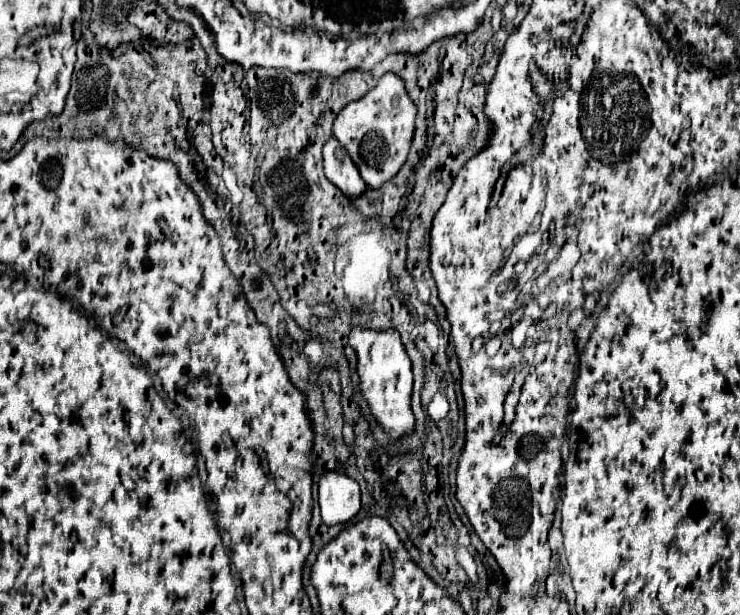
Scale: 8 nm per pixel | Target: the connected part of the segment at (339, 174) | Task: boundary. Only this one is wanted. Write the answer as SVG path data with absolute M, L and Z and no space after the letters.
M331 137L323 147L323 165L327 179L347 197L359 197L367 189L367 183L361 179L355 163L335 137Z

